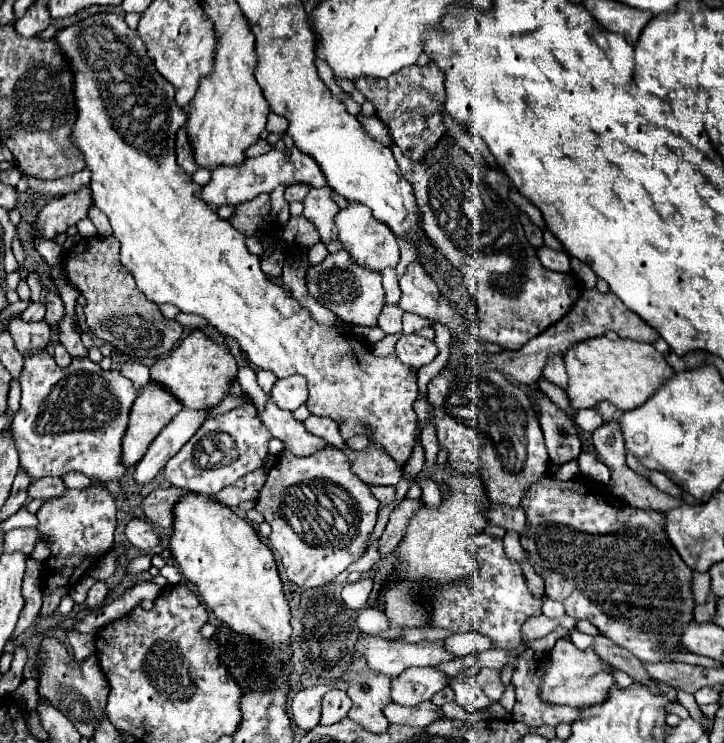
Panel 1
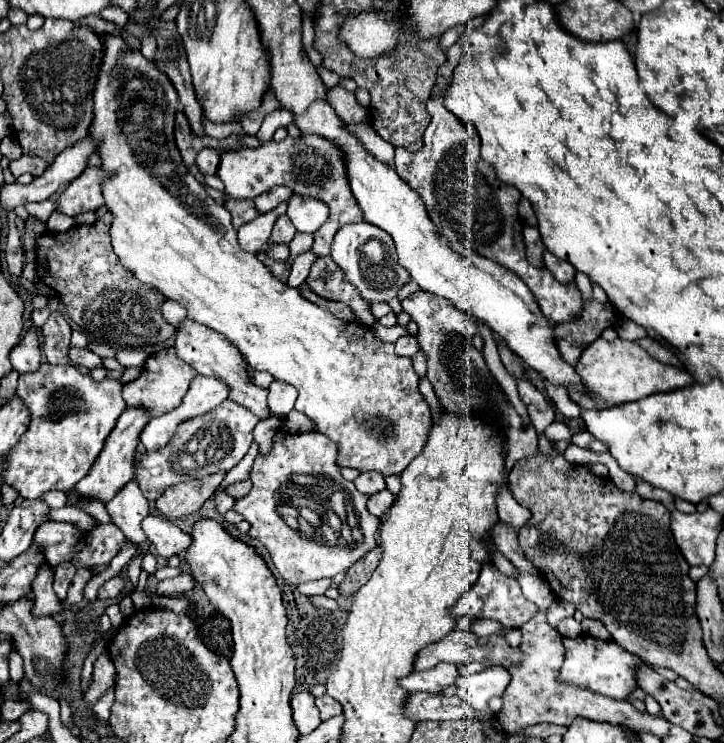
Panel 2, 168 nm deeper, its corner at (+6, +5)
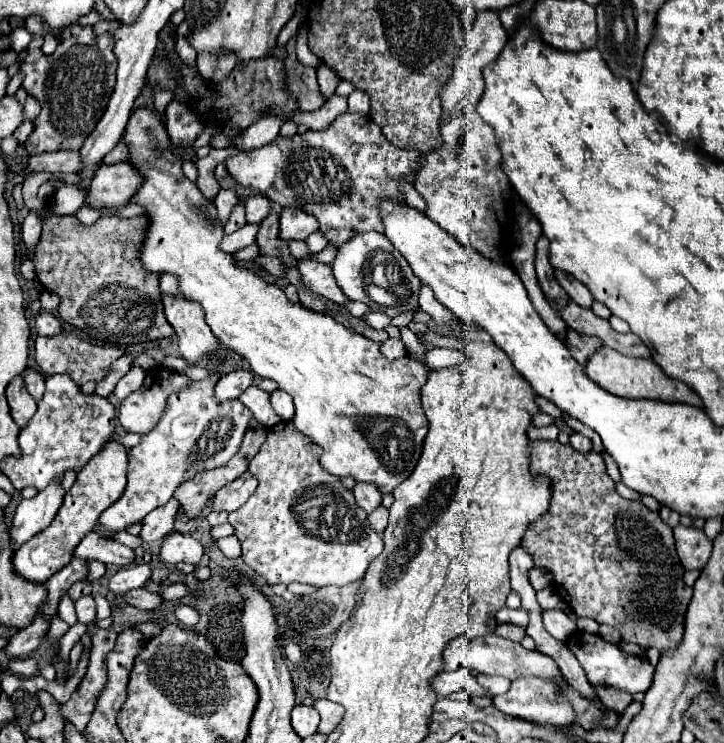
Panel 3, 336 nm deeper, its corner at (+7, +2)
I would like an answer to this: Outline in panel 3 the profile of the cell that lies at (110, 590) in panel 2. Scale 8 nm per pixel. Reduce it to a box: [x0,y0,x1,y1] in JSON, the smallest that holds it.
[125,588,163,612]

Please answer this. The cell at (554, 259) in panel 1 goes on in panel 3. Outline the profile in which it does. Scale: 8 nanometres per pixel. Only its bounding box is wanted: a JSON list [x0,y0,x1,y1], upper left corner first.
[555,270,593,308]

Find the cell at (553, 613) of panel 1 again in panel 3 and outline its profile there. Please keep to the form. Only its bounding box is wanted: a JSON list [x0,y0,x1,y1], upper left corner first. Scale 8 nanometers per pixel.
[493,676,575,726]

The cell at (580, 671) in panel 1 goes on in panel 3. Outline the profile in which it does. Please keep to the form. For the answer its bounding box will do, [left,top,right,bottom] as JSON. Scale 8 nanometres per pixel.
[567,632,655,694]

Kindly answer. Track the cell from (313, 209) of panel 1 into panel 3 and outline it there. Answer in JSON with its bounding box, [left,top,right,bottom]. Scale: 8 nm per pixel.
[279,208,319,240]

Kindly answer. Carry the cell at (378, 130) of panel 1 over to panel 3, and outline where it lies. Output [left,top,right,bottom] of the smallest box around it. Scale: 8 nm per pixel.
[317,64,339,98]

